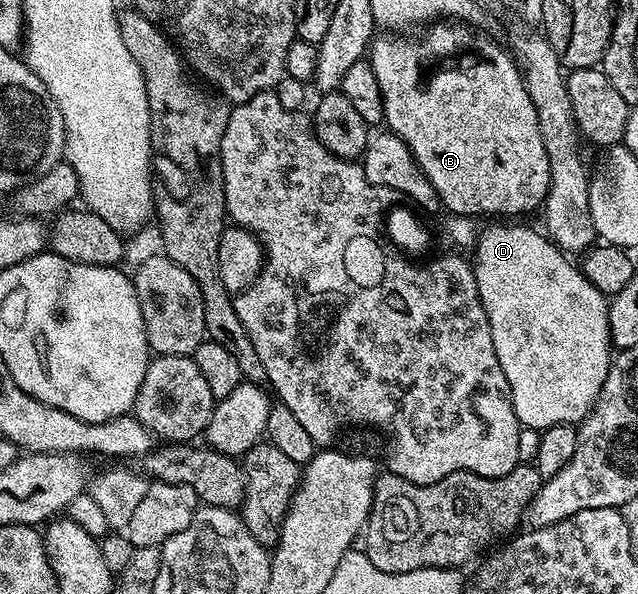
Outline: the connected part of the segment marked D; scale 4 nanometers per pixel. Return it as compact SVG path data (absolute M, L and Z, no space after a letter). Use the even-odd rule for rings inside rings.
M489 227L480 232L475 244L477 259L472 260L475 281L479 289L479 297L483 309L487 313L487 321L491 325L491 341L495 341L495 357L499 357L499 365L503 365L503 374L511 385L511 397L515 405L515 417L522 427L534 427L542 432L547 427L564 423L580 424L592 411L599 393L603 389L603 381L607 381L607 373L611 362L611 336L609 333L609 304L607 296L591 283L582 268L572 263L570 256L562 251L548 234L536 231L533 227Z

